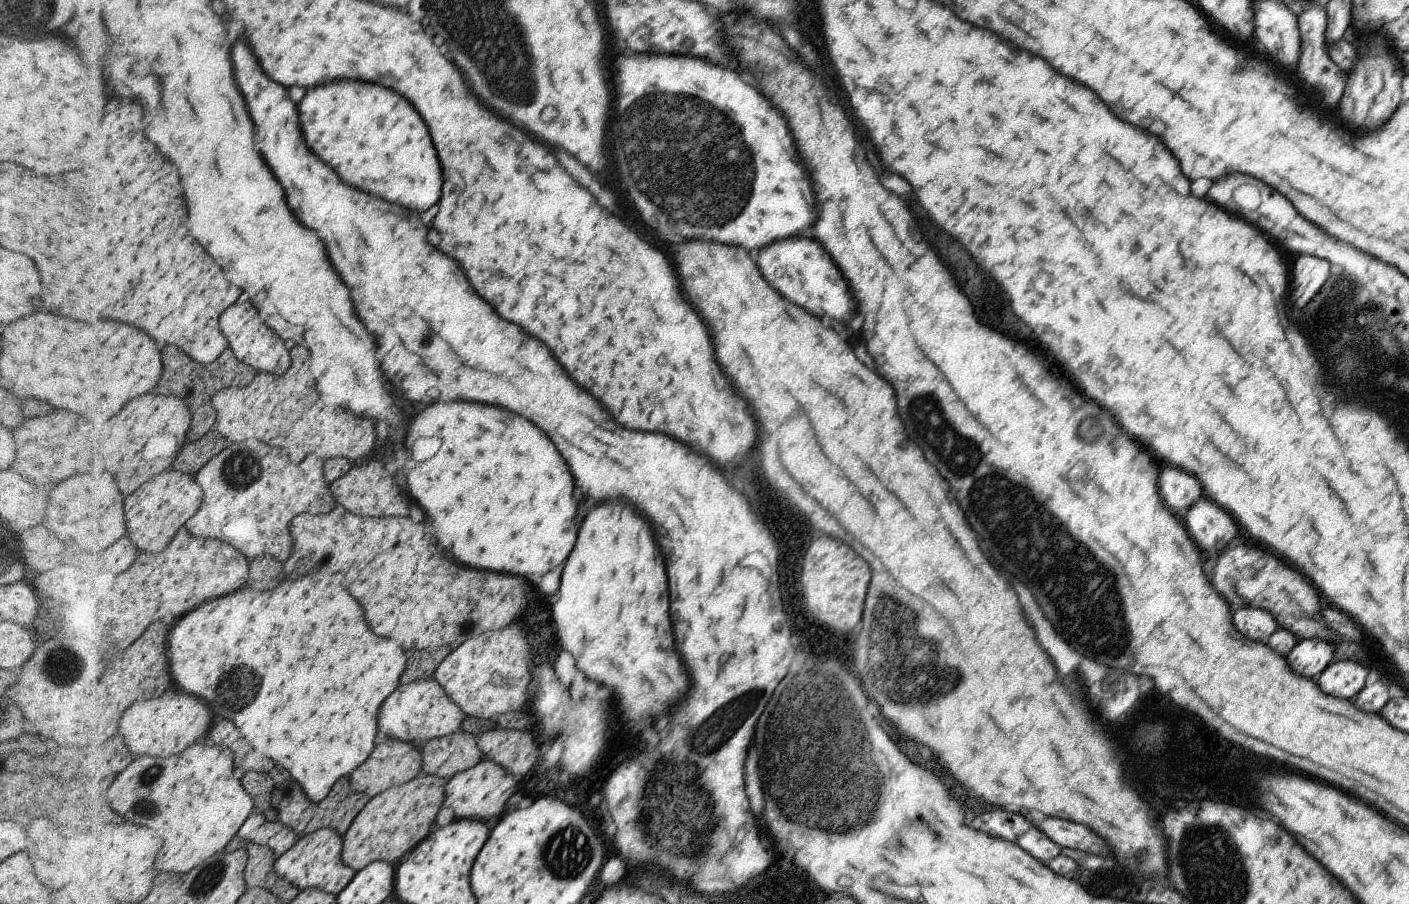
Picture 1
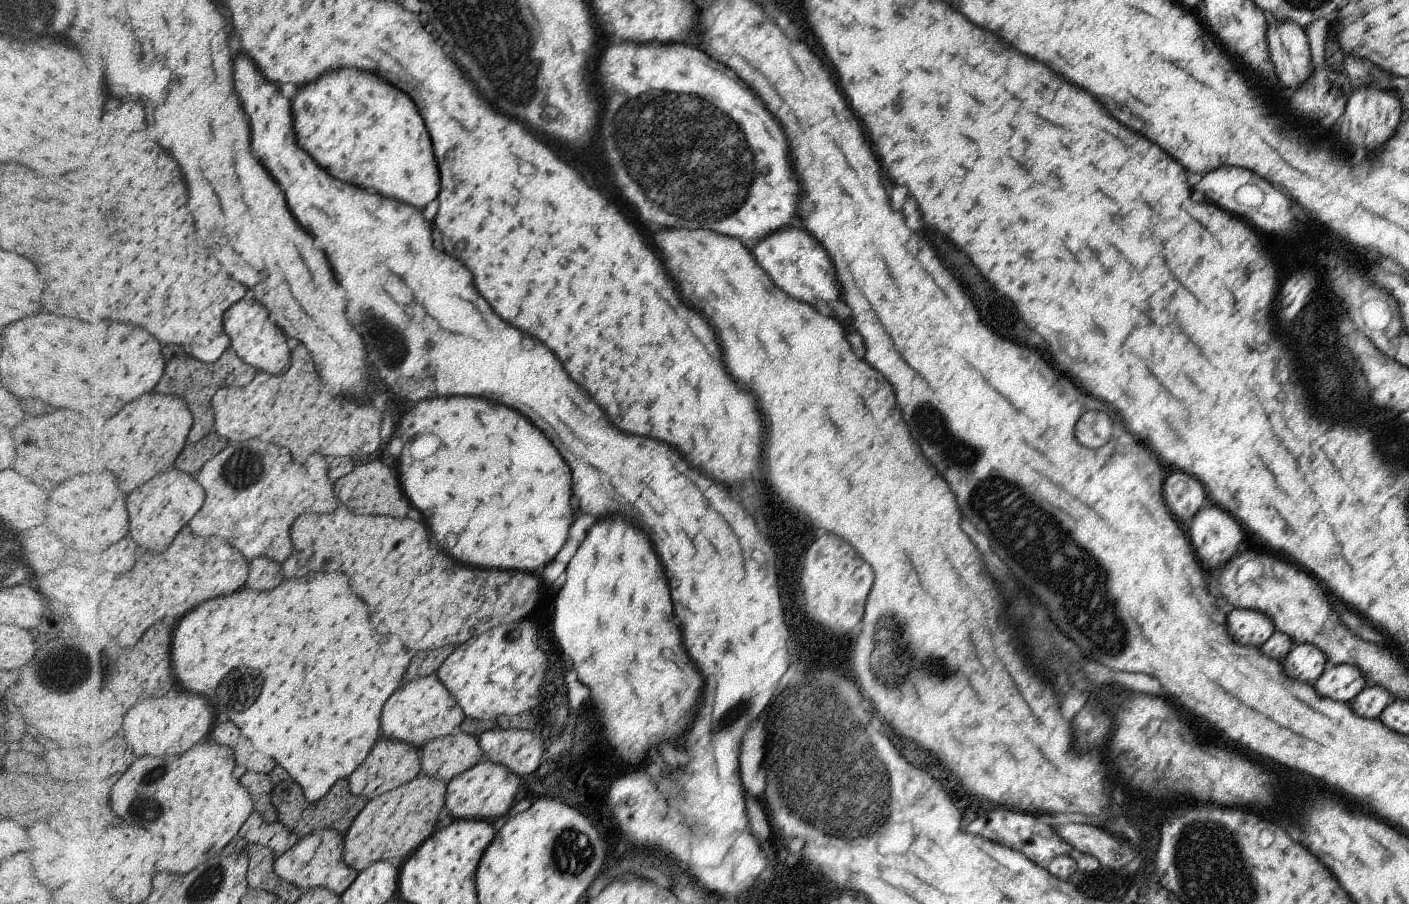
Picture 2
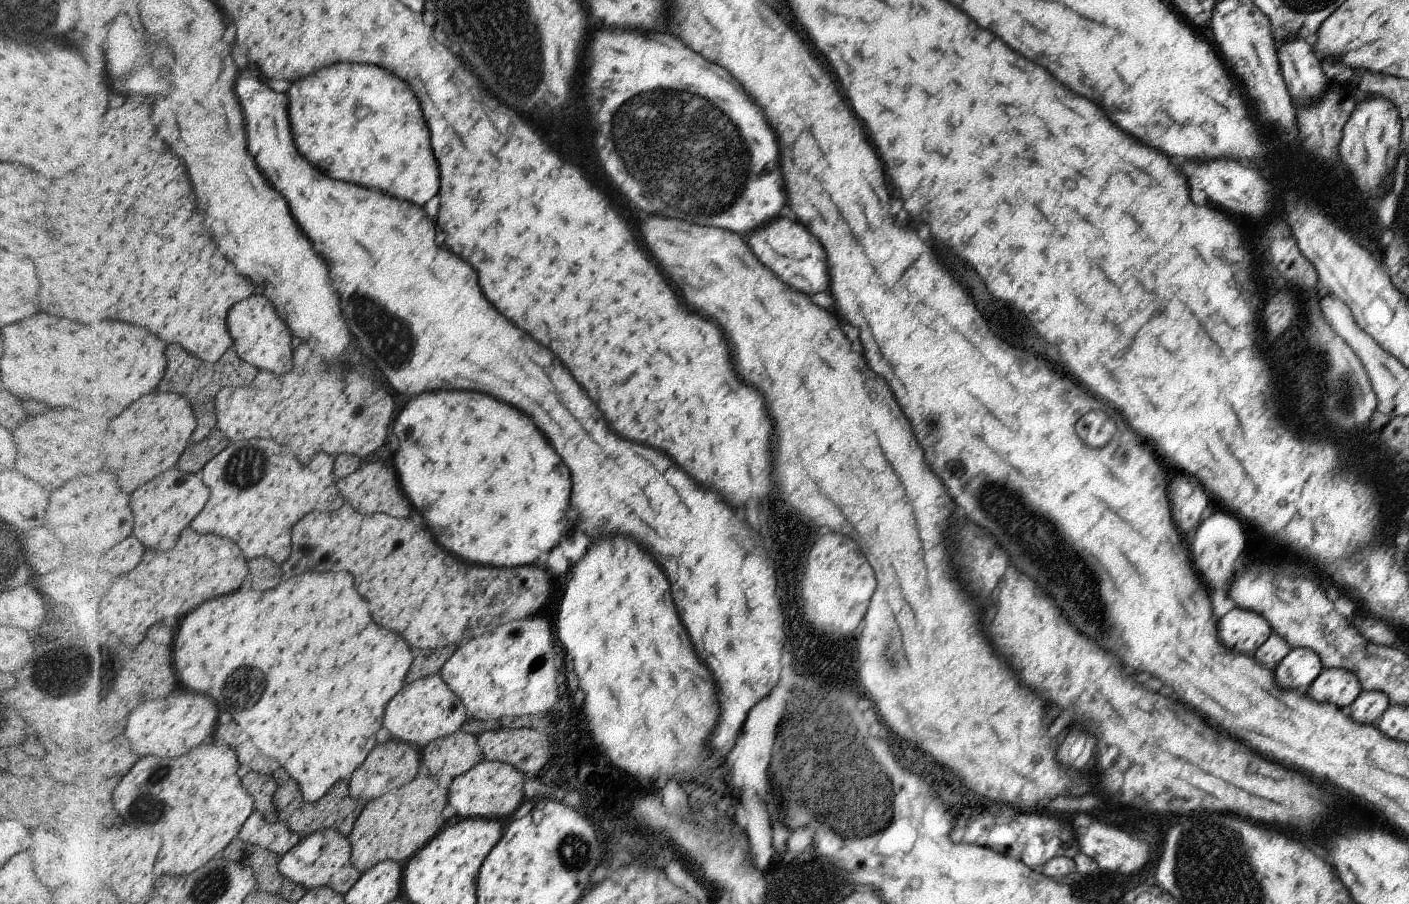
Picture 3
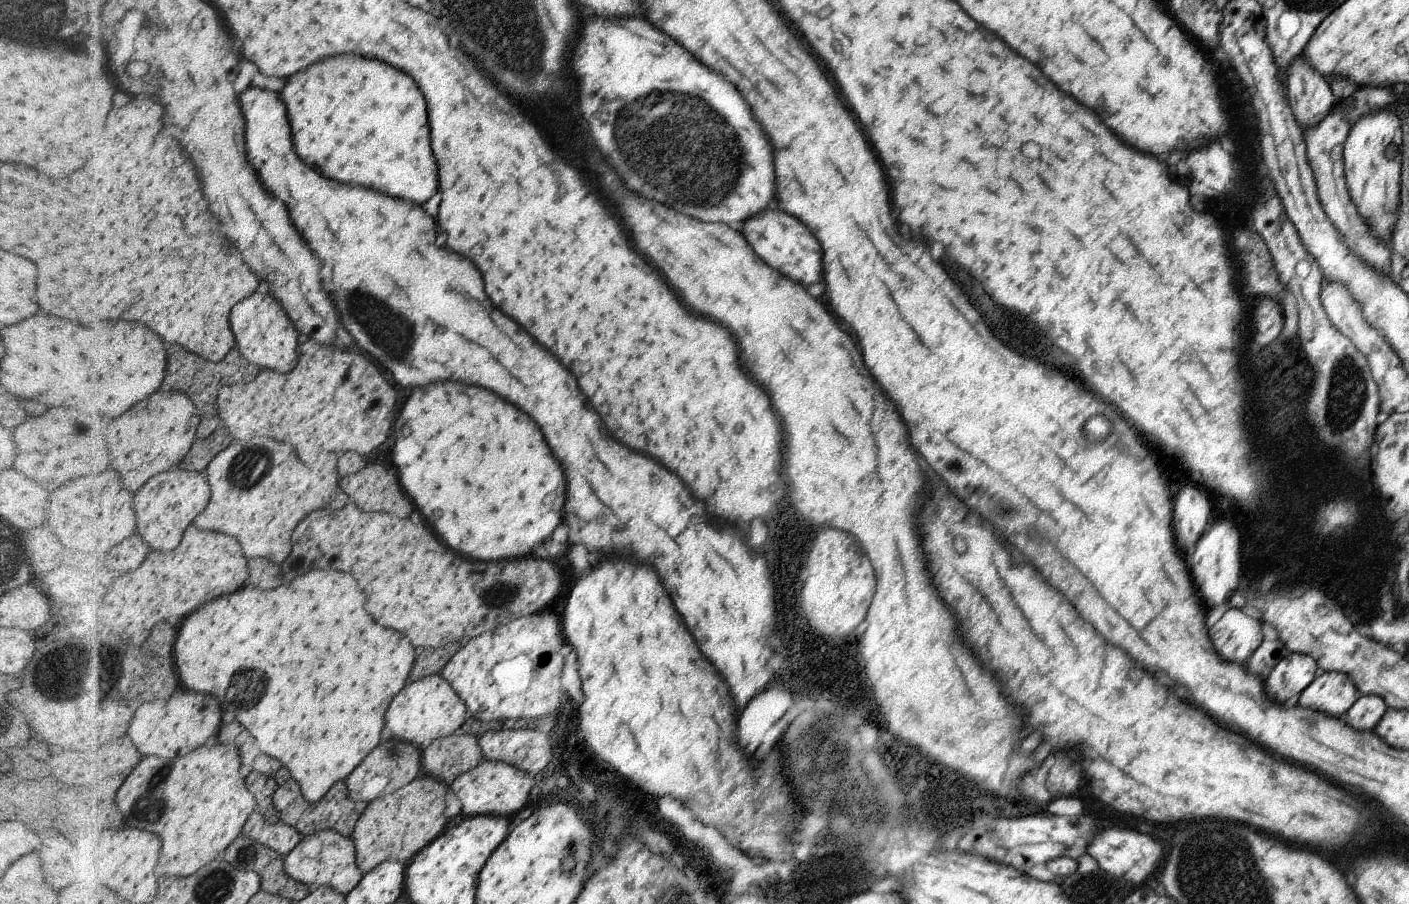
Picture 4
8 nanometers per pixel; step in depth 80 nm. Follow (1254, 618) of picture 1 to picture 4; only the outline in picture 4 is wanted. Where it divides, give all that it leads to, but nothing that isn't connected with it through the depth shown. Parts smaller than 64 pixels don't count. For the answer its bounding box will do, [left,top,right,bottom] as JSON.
[1208,604,1260,664]

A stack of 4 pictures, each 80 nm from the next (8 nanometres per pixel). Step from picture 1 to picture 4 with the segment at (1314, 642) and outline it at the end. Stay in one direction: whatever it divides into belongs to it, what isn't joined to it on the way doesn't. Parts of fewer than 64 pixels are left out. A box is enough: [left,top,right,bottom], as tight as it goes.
[1266,652,1318,702]

